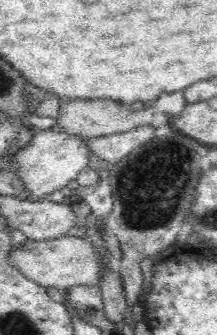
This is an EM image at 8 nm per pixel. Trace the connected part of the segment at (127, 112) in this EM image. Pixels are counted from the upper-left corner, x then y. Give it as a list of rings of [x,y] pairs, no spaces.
[[[76,99],[63,102],[60,114],[56,118],[57,124],[64,128],[66,132],[87,139],[128,132],[128,130],[138,128],[138,126],[154,126],[158,128],[162,124],[171,124],[170,120],[170,115],[158,111],[154,105],[140,110],[133,110],[129,105],[110,99]]]

